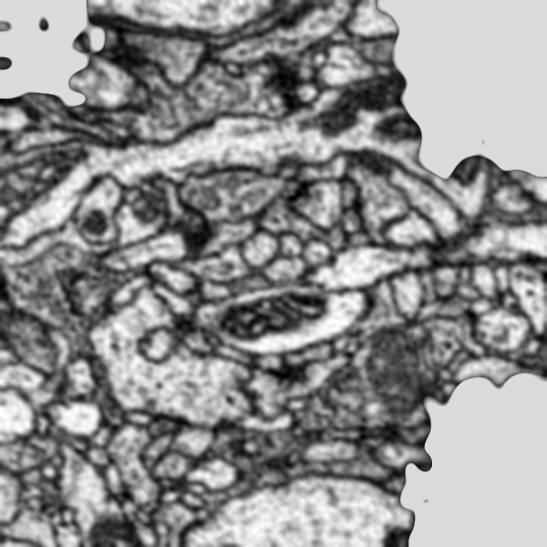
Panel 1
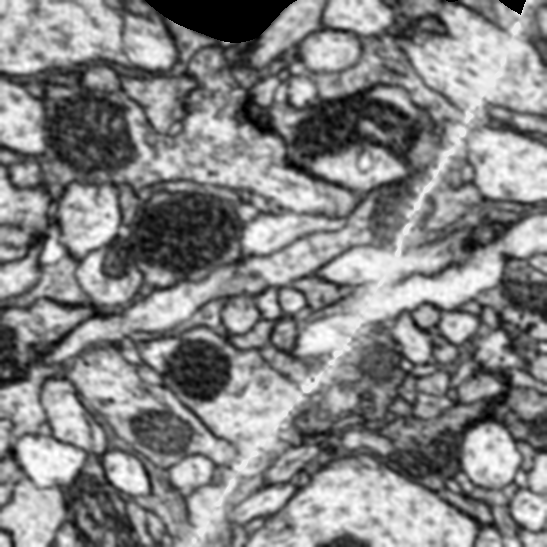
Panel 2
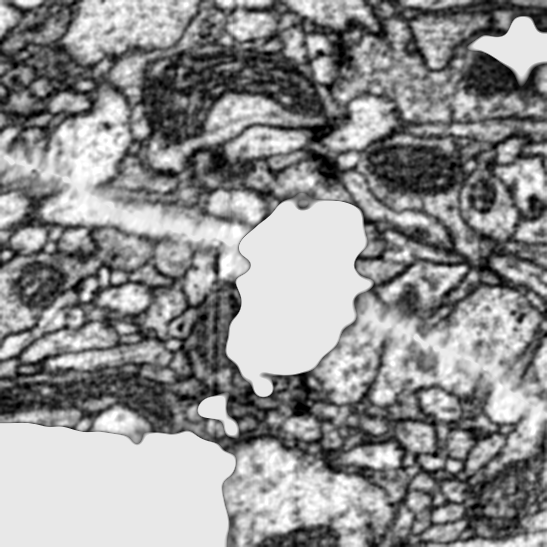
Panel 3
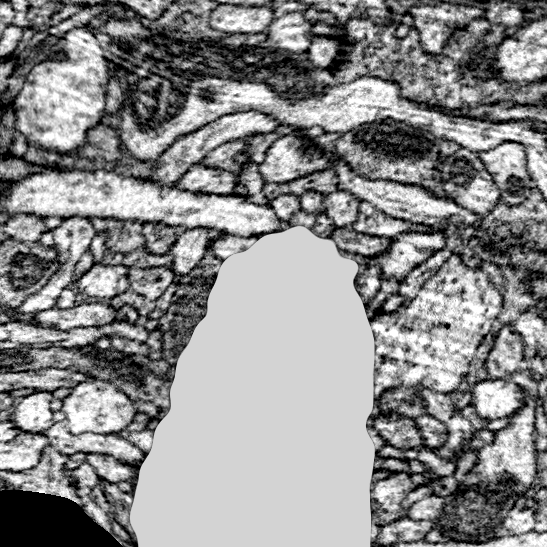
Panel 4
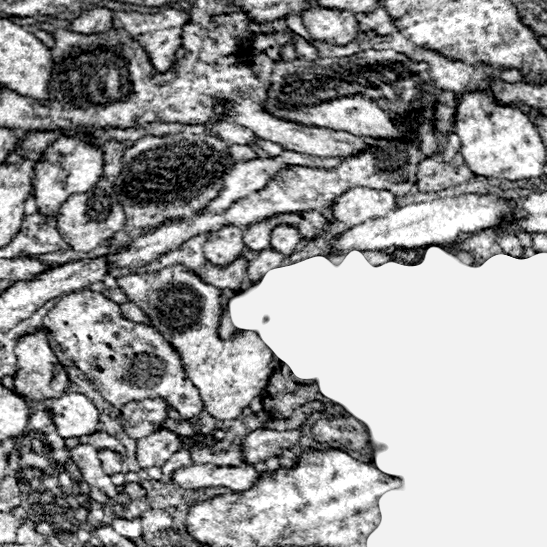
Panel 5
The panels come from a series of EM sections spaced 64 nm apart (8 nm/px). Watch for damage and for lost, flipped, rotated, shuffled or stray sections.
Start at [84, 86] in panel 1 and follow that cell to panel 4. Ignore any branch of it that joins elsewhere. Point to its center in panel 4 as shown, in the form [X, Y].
[546, 44]

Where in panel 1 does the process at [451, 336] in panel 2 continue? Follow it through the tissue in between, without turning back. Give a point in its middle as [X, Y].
[500, 330]

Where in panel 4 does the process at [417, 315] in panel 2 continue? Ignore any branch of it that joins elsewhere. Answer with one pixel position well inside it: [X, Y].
[156, 238]

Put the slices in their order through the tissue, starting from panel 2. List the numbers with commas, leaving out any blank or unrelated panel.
2, 5, 3, 4, 1

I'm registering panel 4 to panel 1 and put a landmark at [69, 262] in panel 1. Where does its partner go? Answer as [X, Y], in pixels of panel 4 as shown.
[535, 232]

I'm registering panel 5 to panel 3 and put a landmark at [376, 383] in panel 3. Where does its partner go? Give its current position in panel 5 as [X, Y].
[195, 399]

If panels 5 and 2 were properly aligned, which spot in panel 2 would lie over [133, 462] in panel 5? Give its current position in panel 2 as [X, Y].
[179, 523]

